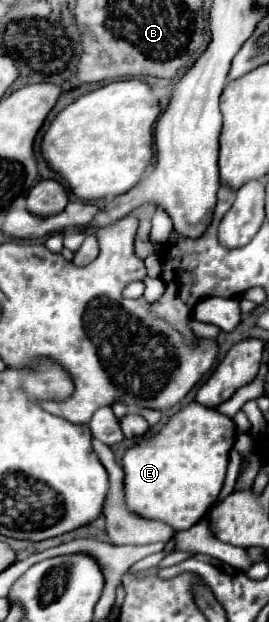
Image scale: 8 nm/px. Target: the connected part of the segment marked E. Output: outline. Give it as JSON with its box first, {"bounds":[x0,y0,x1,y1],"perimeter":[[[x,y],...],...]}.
{"bounds":[124,401,236,531],"perimeter":[[[194,401],[182,407],[160,433],[142,439],[124,453],[128,507],[142,517],[166,521],[174,531],[190,529],[204,517],[222,489],[234,439],[236,429],[230,417]]]}

